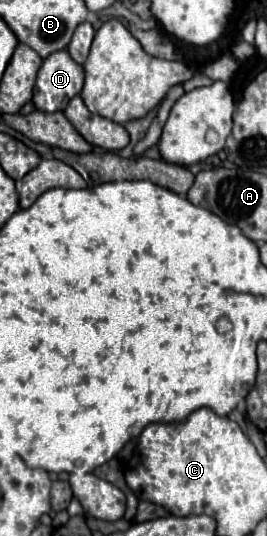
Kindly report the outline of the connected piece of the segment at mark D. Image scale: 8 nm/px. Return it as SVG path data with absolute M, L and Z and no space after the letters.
M68 50L50 54L38 70L34 86L34 104L42 112L64 110L84 86L84 68L74 62Z

